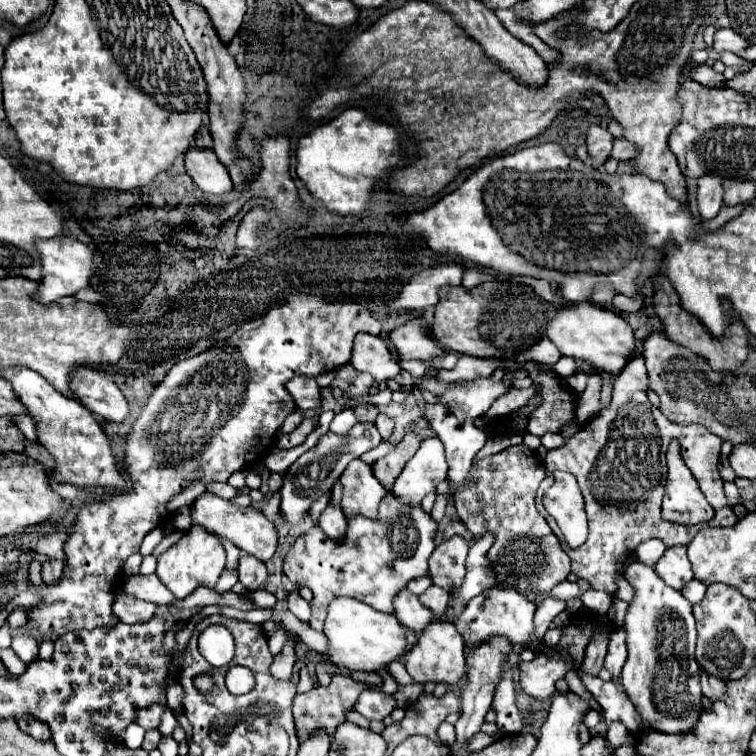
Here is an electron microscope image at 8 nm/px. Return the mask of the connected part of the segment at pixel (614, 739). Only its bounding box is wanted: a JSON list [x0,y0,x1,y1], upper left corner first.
[606,722,634,748]

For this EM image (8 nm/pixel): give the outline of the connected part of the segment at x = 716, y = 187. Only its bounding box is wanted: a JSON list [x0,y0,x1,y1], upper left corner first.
[698,176,722,220]

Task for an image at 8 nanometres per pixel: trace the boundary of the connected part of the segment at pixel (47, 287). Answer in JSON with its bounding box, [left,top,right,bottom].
[34,236,92,304]

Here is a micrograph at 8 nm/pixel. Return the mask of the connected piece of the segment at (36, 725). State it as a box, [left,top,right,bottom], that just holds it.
[18,716,50,740]

